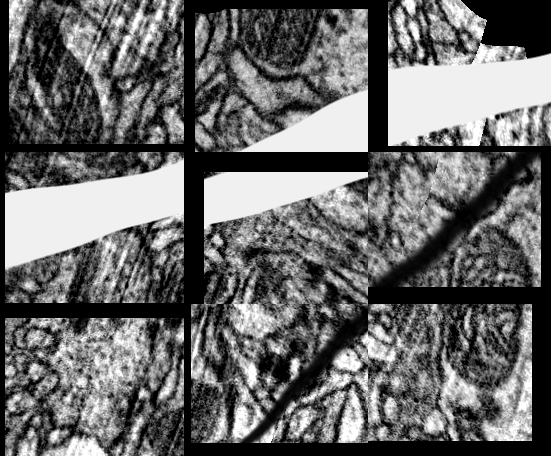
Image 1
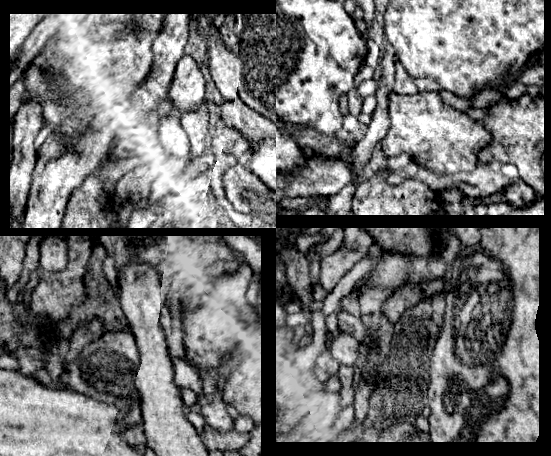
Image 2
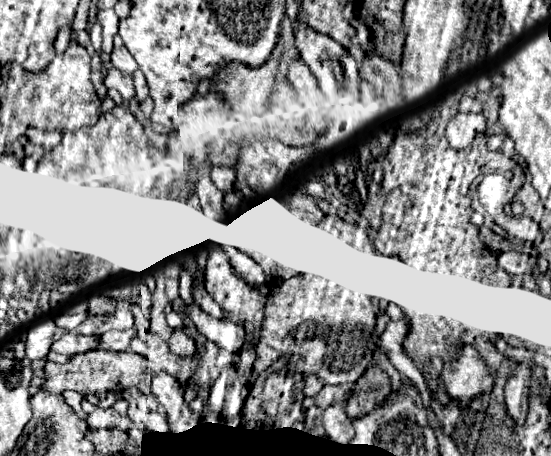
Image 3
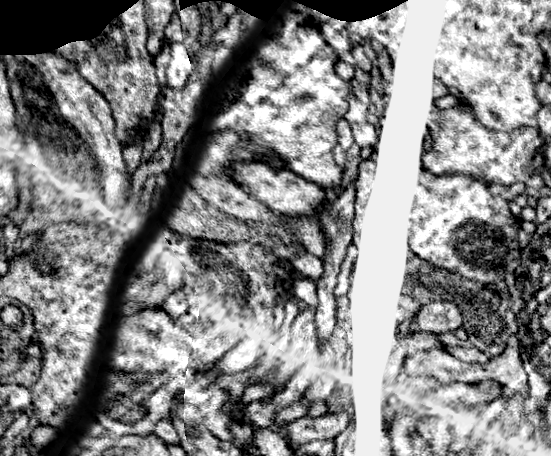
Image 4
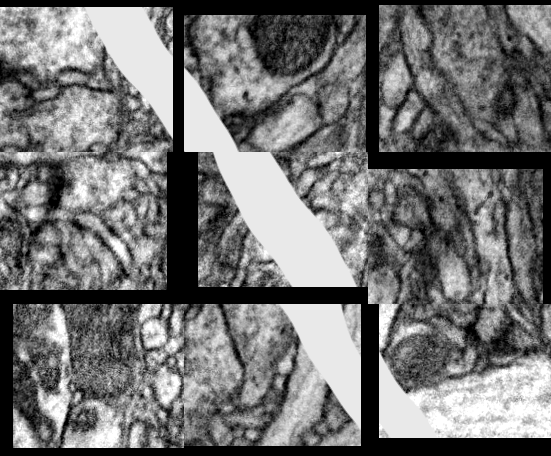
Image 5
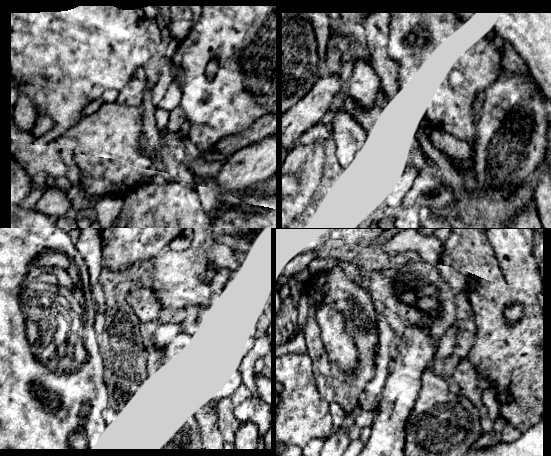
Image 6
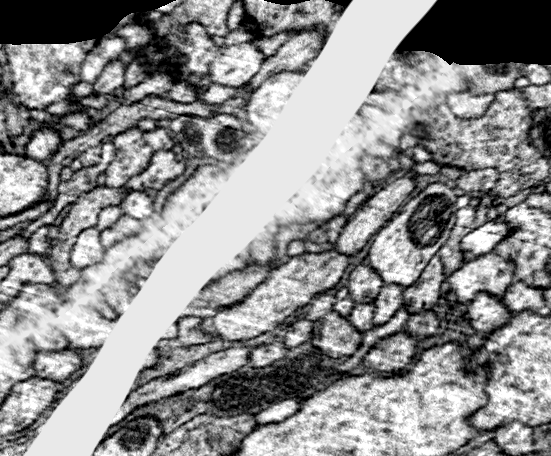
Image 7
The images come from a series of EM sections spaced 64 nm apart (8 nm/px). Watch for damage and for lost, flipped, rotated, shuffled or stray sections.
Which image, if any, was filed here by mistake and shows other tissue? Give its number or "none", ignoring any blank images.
7

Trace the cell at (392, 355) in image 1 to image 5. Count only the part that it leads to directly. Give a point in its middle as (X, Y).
(155, 332)

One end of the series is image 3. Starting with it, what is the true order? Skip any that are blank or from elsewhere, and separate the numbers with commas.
3, 4, 1, 6, 2, 5

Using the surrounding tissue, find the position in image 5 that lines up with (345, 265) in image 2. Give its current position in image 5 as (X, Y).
(131, 244)

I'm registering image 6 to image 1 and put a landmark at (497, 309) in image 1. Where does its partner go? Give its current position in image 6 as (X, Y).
(41, 312)

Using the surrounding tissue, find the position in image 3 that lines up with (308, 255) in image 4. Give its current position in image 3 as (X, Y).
(220, 160)

